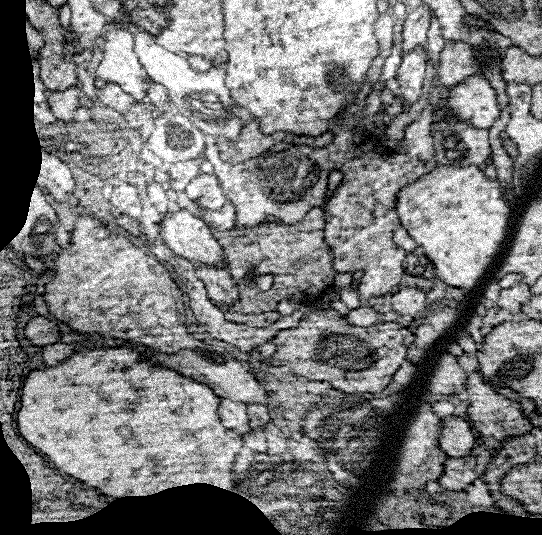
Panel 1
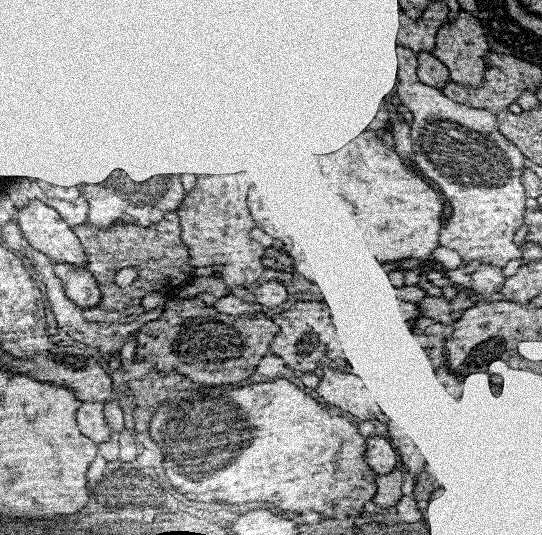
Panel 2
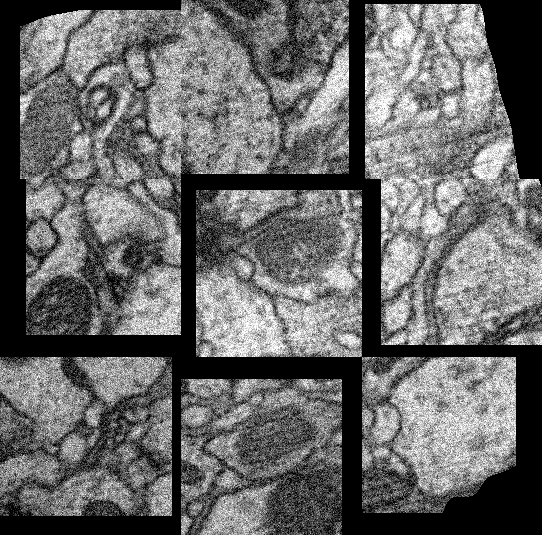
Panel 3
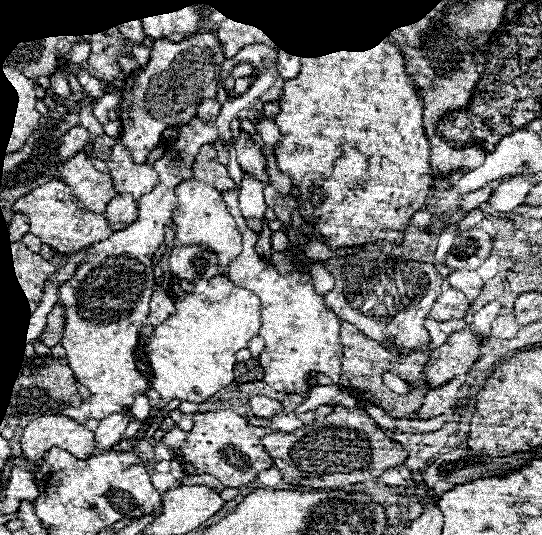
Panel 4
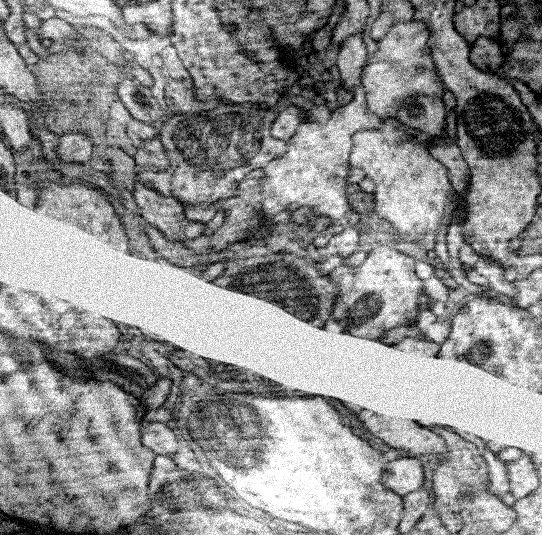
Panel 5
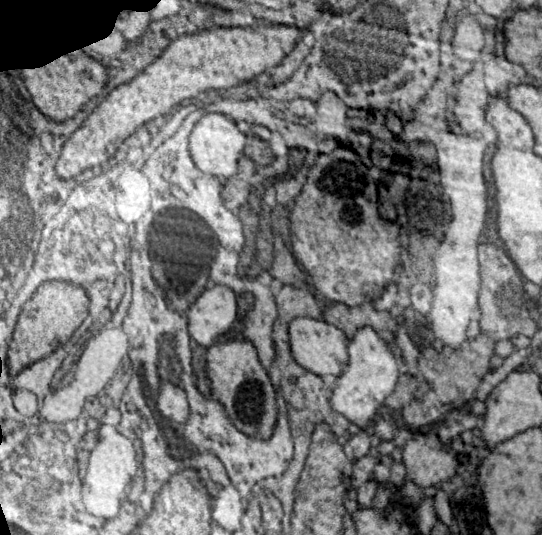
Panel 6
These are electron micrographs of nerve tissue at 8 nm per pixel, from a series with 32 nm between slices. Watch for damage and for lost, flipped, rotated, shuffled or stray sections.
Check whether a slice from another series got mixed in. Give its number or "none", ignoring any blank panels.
6

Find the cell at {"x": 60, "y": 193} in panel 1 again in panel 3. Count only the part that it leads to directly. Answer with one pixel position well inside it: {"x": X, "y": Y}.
{"x": 489, "y": 161}

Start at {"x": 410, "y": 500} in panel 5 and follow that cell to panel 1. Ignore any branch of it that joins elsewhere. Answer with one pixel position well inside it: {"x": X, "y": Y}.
{"x": 460, "y": 472}

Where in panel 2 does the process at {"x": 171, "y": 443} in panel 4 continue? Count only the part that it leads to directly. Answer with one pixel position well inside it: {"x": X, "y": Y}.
{"x": 415, "y": 294}

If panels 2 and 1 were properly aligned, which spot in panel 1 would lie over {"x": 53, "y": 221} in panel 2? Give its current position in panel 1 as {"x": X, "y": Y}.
{"x": 199, "y": 231}

